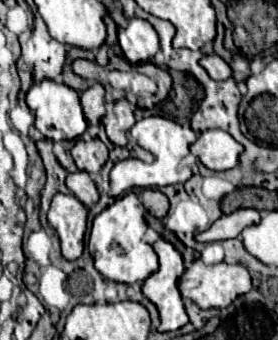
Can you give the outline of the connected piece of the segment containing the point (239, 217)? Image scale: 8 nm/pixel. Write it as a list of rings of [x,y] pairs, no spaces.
[[[239,209],[231,215],[221,215],[207,231],[195,235],[197,241],[221,241],[221,239],[233,239],[237,237],[245,227],[259,223],[259,211],[255,209]]]

